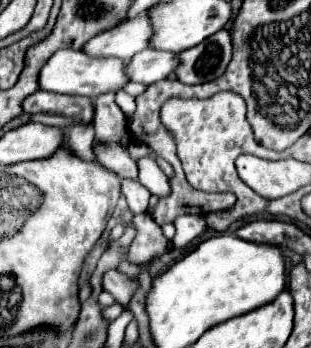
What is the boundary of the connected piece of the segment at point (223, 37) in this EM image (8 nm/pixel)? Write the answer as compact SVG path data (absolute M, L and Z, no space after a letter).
M220 30L200 46L180 52L176 58L180 60L180 68L176 68L174 74L182 84L202 84L216 80L224 74L232 58L230 34L228 30Z

